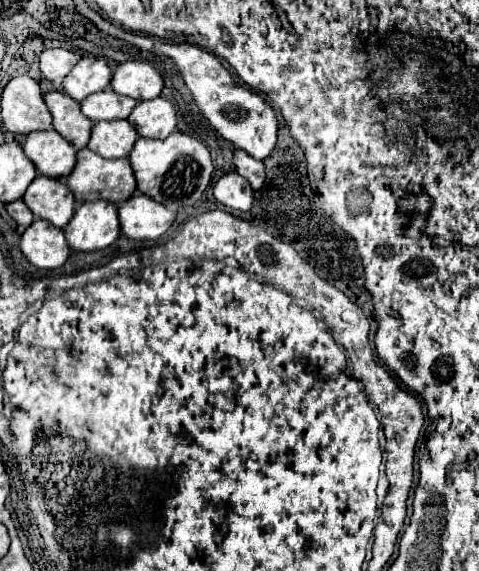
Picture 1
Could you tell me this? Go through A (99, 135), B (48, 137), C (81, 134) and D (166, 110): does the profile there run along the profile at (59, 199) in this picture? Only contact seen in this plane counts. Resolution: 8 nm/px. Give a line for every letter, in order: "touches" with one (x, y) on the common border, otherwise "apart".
A: apart
B: touches (51, 177)
C: apart
D: apart

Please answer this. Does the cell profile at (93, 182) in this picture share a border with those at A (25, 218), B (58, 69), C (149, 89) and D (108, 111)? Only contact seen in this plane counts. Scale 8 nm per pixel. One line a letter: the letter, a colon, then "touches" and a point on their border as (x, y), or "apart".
A: apart
B: apart
C: apart
D: apart

